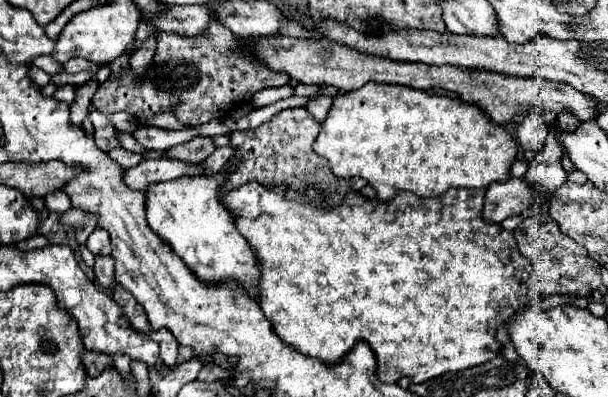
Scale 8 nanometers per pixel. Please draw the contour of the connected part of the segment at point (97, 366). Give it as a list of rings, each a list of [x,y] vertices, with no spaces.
[[[82,350],[82,360],[92,360],[86,364],[86,372],[88,374],[100,374],[106,366],[108,366],[108,360],[112,360],[110,354],[102,354],[102,352],[92,352],[92,350]]]

